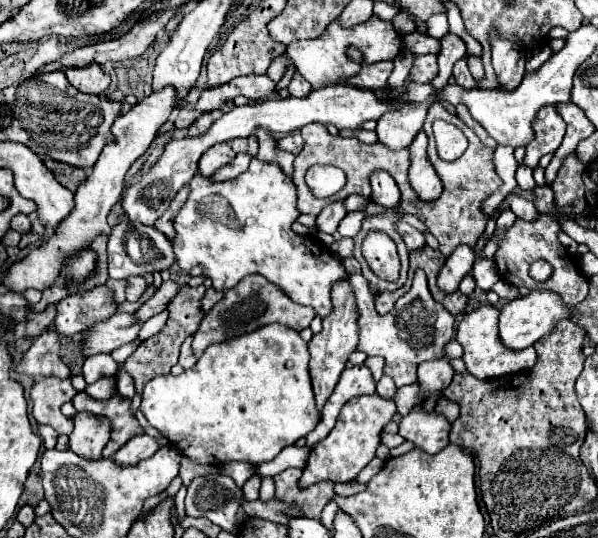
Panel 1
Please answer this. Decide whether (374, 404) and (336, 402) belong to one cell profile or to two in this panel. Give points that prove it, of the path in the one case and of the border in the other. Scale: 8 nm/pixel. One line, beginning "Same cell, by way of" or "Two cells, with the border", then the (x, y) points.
Two cells, with the border (311, 448), (316, 443), (323, 441), (330, 434), (330, 431), (334, 429), (342, 407), (350, 399), (376, 392)

